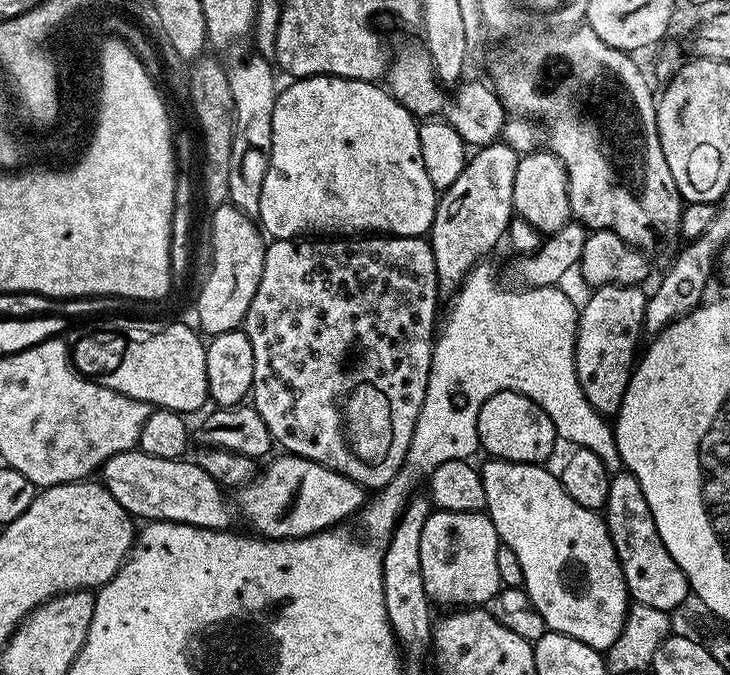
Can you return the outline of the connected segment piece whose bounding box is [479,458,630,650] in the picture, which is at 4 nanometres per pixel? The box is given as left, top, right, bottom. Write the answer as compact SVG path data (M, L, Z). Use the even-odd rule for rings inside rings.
M485 459L485 464L479 465L482 486L486 486L486 513L494 524L494 530L499 536L499 543L505 548L514 550L518 554L518 562L522 566L524 583L522 588L528 593L530 602L536 607L538 614L542 616L548 630L561 632L570 638L578 638L578 642L586 642L586 646L597 650L606 650L614 646L618 634L622 634L622 626L626 622L626 614L630 607L628 587L622 574L622 566L618 562L618 554L614 550L614 542L608 533L605 517L597 509L578 506L570 494L562 486L559 475L555 471L547 472L544 464L523 464L522 462L510 462L509 460Z

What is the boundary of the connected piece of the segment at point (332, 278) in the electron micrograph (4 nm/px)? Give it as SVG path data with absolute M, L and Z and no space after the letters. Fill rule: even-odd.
M368 234L363 238L297 238L294 240L272 240L264 250L264 265L262 266L262 278L258 282L258 290L254 294L254 302L250 302L250 310L246 310L242 331L250 338L250 347L254 349L254 382L250 393L250 404L262 414L262 422L270 430L273 441L280 444L285 453L293 456L301 456L307 460L318 462L346 478L350 478L356 484L363 484L368 490L382 490L398 474L402 462L408 453L410 438L416 429L416 419L422 410L422 402L426 398L426 386L430 378L430 366L432 365L432 346L434 333L438 328L438 316L436 320L436 296L438 297L438 285L436 282L436 267L434 266L434 254L432 245L427 239L418 236L390 236L387 234Z

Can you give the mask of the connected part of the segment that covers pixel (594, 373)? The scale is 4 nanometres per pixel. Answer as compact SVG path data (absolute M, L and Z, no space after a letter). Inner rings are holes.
M602 284L593 291L596 293L585 302L584 308L582 304L578 312L574 350L578 382L582 386L582 394L586 394L586 402L590 402L590 406L594 406L594 410L598 410L605 418L615 417L619 412L638 360L640 336L644 332L644 308L648 304L648 296L644 290L635 284Z

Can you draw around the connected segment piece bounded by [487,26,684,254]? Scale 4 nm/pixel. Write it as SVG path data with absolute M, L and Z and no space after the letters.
M576 26L571 30L560 30L555 34L548 34L552 36L540 36L537 40L532 40L529 44L524 44L521 48L512 48L509 52L500 52L492 61L488 64L488 76L487 79L490 81L491 87L494 89L497 98L500 100L502 106L504 107L505 113L511 114L516 118L523 118L533 122L539 122L542 125L544 123L544 128L548 131L548 144L546 144L547 151L553 152L556 157L564 163L564 169L568 172L568 193L570 194L570 206L572 207L572 215L575 217L579 223L583 224L585 228L589 230L595 230L598 228L605 228L610 230L614 234L618 234L618 238L622 238L628 244L631 244L633 248L639 248L645 253L652 254L659 244L672 244L675 240L678 240L680 236L680 219L684 213L684 204L682 203L682 197L678 186L674 182L674 174L670 174L670 166L666 166L666 154L662 154L662 142L658 138L658 126L656 125L656 100L654 99L654 92L652 96L652 88L648 85L648 80L644 77L644 72L635 64L633 57L629 53L618 50L614 46L606 46L606 42L602 42L602 38L598 38L598 34L594 34L594 30L587 26Z

